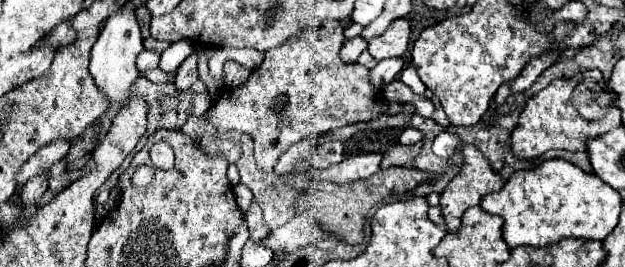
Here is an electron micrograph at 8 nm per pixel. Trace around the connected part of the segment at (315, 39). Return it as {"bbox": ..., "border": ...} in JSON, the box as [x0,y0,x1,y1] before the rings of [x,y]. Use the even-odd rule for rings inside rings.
{"bbox":[201,21,383,171],"border":[[[327,21],[321,27],[307,29],[297,39],[287,41],[281,47],[269,49],[265,53],[265,61],[261,67],[257,67],[245,85],[225,91],[221,99],[201,117],[209,123],[213,123],[221,131],[239,131],[247,133],[255,141],[255,161],[263,171],[271,171],[275,167],[275,161],[281,153],[285,153],[293,143],[301,141],[303,137],[327,133],[329,129],[345,127],[359,121],[371,121],[381,115],[383,95],[375,87],[371,89],[373,81],[367,81],[367,67],[353,63],[347,65],[339,59],[341,43],[345,41],[343,27],[337,21]]]}

